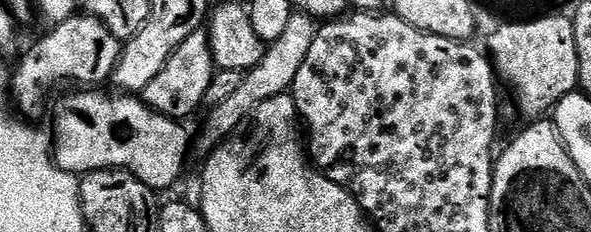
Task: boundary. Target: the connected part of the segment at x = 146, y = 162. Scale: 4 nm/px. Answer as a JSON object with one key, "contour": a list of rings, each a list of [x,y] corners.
{"contour":[[[70,90],[67,96],[62,96],[54,104],[54,128],[52,127],[52,159],[59,168],[63,168],[66,172],[75,174],[85,174],[87,172],[101,172],[104,168],[116,168],[123,172],[131,172],[137,180],[144,182],[150,188],[161,190],[161,188],[170,188],[178,179],[181,181],[182,166],[186,162],[186,151],[192,148],[192,136],[186,133],[186,124],[177,120],[172,120],[168,116],[160,115],[156,110],[152,110],[148,105],[134,94],[113,94],[109,96],[106,92],[98,92],[102,90]]]}

